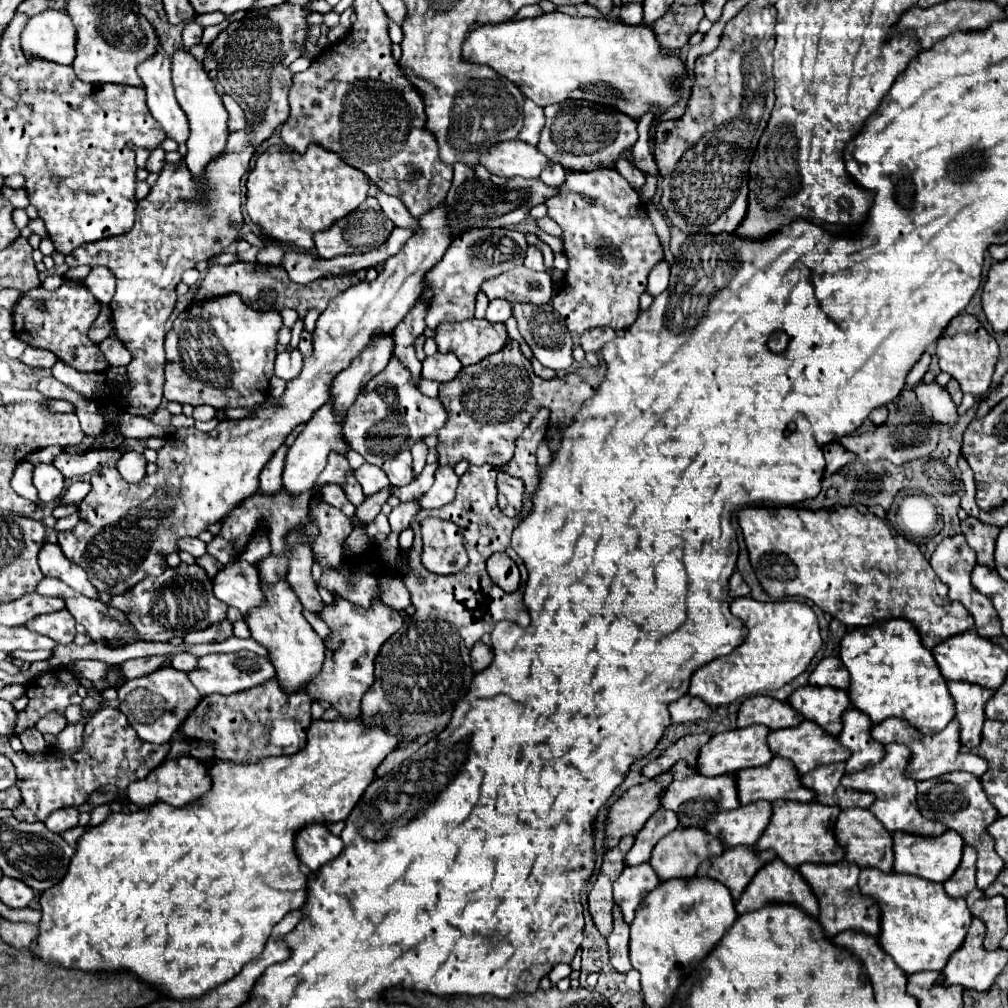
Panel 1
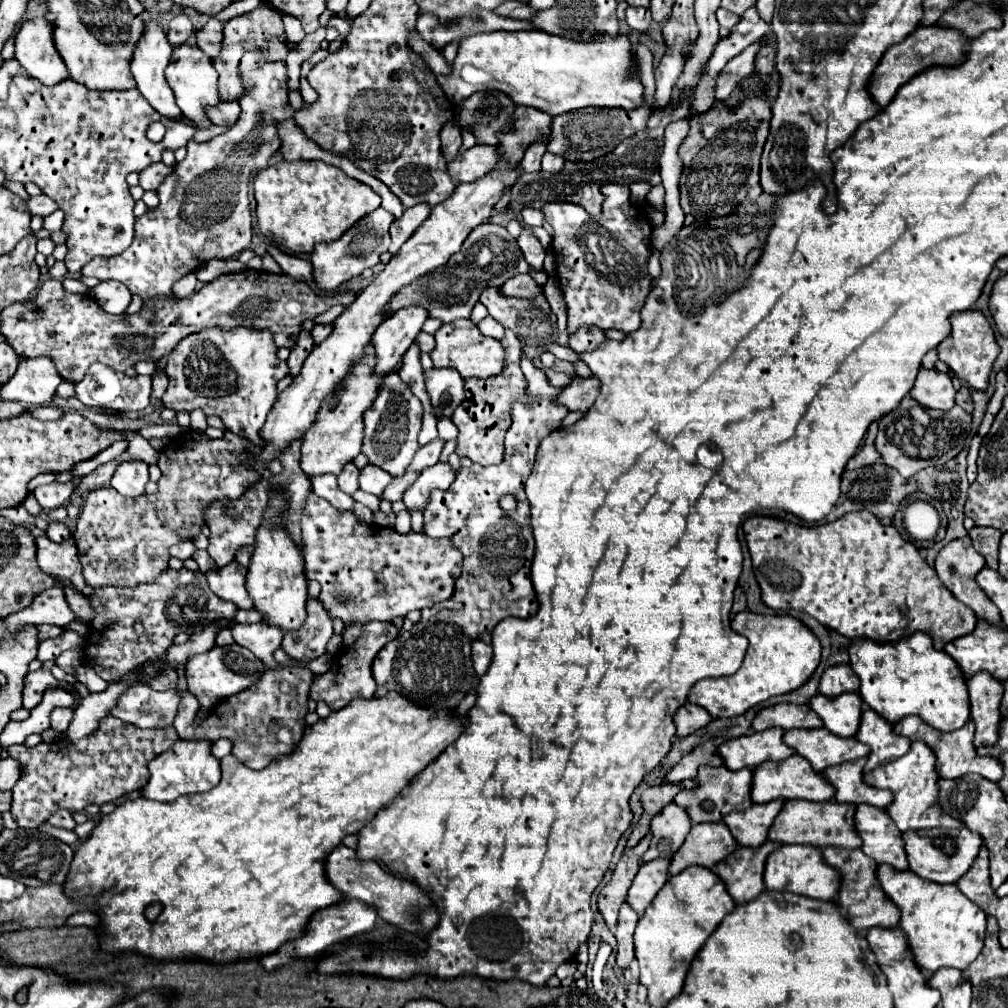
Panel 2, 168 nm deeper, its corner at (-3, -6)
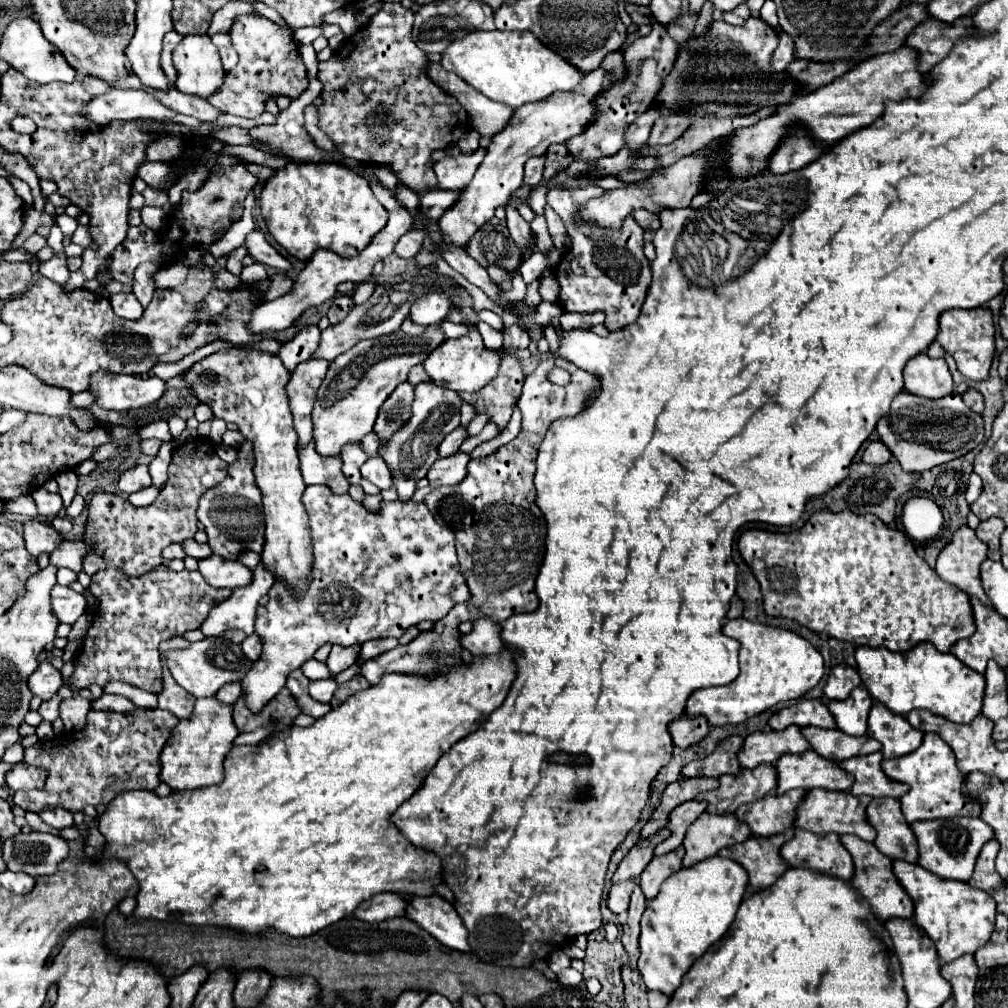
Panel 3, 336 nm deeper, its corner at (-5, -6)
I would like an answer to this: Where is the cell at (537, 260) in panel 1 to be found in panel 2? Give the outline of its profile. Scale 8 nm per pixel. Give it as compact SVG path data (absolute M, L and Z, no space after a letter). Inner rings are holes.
M525 228L521 232L521 236L517 238L517 242L519 242L519 248L523 250L523 256L525 256L527 264L531 266L531 272L541 272L543 270L543 260L545 260L545 250L543 250L541 242Z

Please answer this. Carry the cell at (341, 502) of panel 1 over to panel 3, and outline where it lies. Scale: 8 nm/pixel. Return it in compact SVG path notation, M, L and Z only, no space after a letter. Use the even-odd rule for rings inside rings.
M311 440L299 448L301 474L305 484L327 484L335 494L345 494L349 482L341 472L341 456L321 456Z

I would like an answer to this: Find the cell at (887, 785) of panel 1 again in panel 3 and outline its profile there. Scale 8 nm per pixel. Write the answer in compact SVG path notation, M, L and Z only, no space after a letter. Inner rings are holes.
M929 732L923 738L923 744L901 758L891 758L883 760L883 770L889 778L897 782L909 784L909 792L901 798L903 814L907 822L911 824L913 820L933 820L933 818L953 818L953 816L979 816L981 814L981 804L977 800L971 800L963 796L961 786L967 780L967 774L959 772L955 754L951 748L935 734Z

